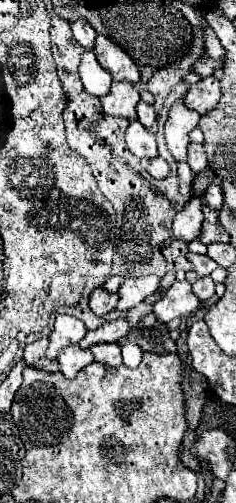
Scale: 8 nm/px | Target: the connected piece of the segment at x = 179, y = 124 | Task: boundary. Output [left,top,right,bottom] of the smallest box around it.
[165,100,201,162]

